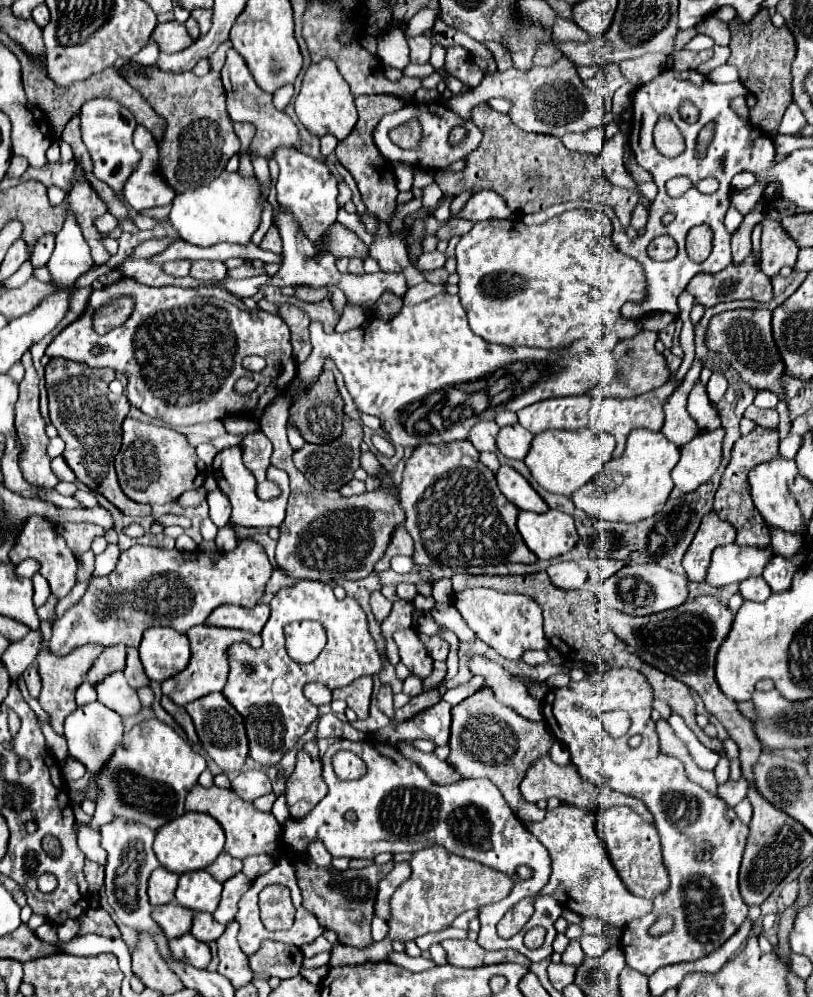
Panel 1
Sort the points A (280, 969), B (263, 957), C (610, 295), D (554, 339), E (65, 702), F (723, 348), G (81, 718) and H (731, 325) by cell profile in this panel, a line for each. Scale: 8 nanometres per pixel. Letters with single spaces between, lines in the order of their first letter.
A B
C D
E
F H
G

